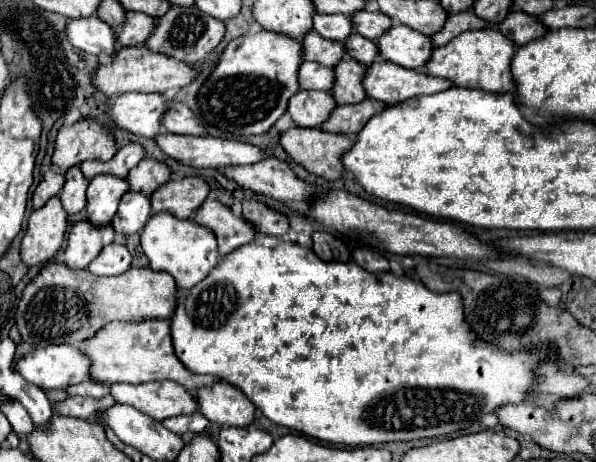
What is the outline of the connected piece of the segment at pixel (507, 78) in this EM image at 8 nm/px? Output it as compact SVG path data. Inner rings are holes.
M498 27L464 31L460 37L452 39L444 47L436 47L432 59L426 63L426 69L430 75L450 79L458 87L480 87L490 93L506 93L516 89L516 83L512 83L512 73L508 71L514 53L516 45L510 39L506 39L506 35L502 35Z

